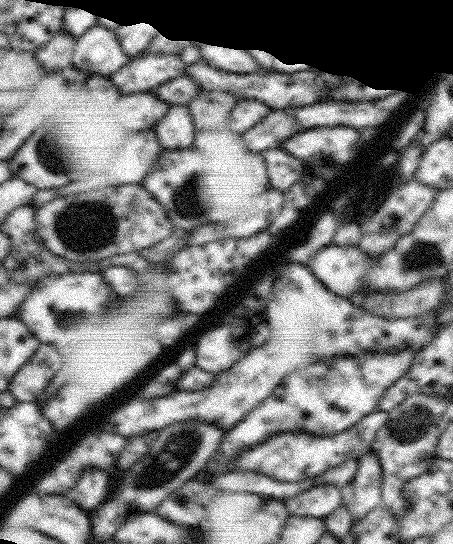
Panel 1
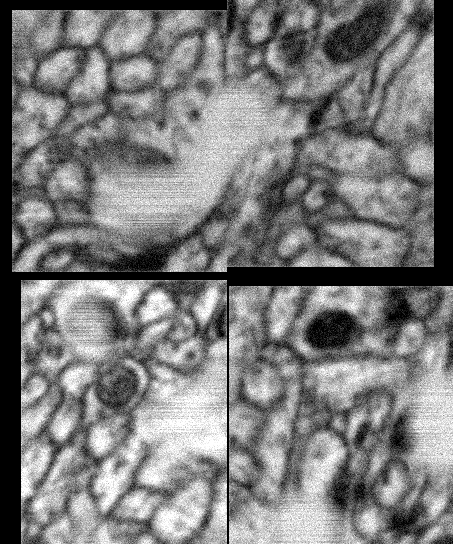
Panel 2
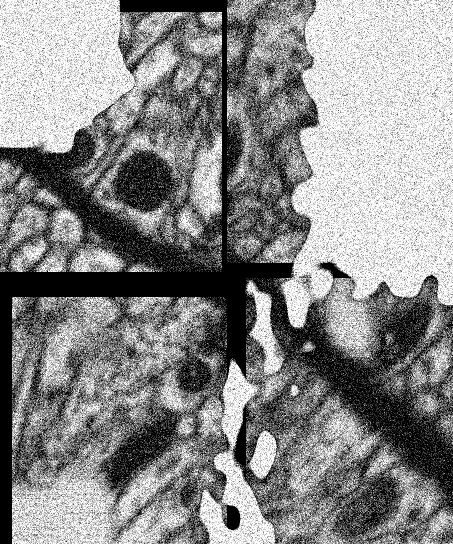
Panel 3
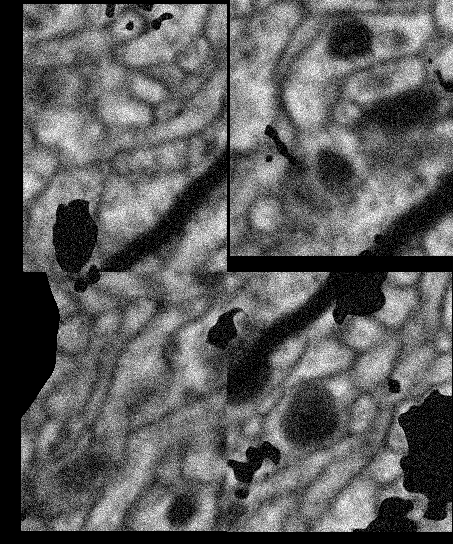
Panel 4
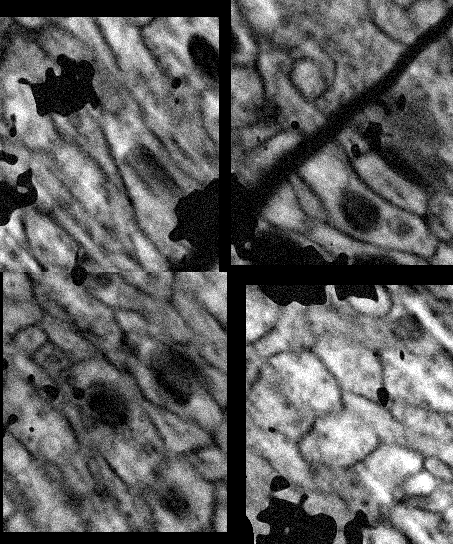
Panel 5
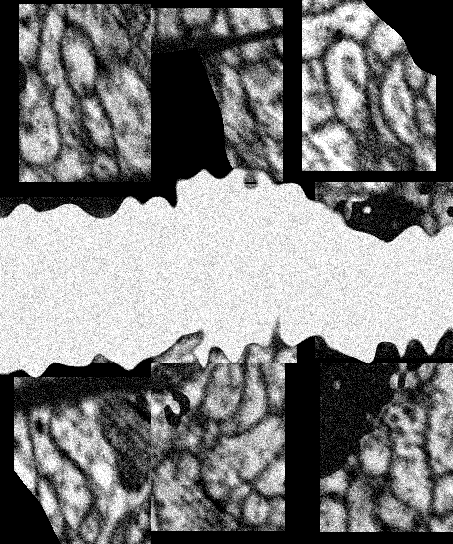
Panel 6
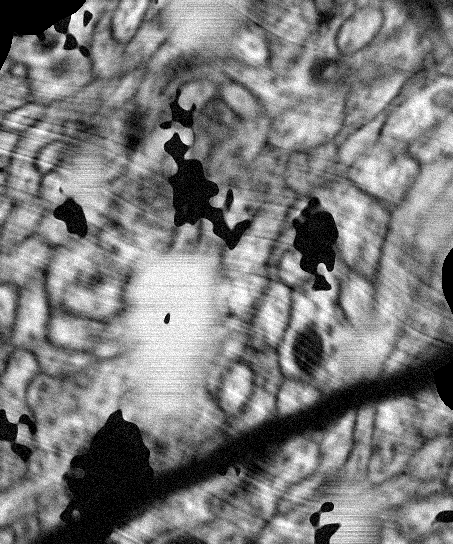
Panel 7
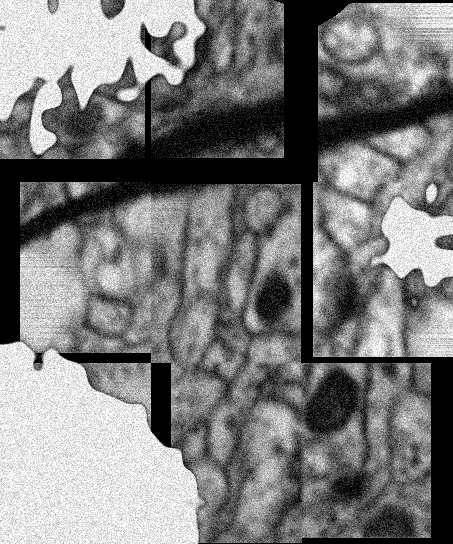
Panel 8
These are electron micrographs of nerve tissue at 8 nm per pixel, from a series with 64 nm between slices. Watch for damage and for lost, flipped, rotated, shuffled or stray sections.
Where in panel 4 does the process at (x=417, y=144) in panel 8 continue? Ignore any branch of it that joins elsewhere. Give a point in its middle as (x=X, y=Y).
(x=73, y=133)

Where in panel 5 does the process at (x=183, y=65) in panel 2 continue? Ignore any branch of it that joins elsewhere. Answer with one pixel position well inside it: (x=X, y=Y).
(x=390, y=20)

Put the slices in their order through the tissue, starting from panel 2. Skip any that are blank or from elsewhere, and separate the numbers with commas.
2, 6, 8, 7, 5, 4, 1, 3

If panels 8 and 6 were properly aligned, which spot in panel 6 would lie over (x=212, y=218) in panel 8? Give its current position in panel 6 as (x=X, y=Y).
(x=118, y=78)

